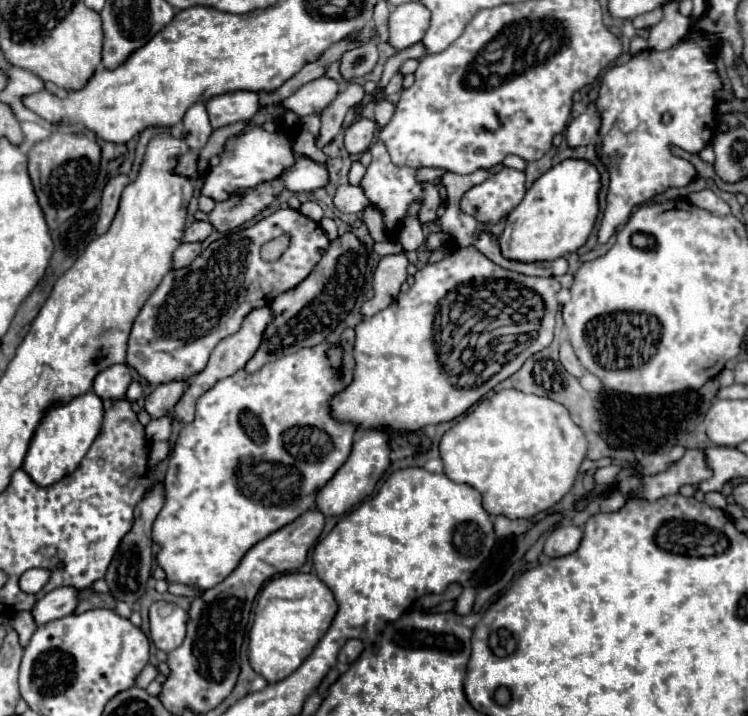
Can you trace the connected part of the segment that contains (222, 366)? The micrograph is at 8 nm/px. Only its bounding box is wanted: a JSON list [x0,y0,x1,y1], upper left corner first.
[175,307,273,423]

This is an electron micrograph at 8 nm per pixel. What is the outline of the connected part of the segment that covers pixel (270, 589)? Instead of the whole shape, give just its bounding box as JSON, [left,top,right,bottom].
[249,573,337,683]

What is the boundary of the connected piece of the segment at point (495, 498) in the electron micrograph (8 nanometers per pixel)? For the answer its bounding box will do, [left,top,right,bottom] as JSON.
[439,389,587,519]

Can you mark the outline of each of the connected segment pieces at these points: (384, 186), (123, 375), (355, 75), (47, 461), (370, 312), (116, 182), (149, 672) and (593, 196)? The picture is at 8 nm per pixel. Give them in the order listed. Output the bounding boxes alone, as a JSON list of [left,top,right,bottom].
[[361,141,441,229],[93,365,131,399],[341,39,379,79],[23,391,105,487],[361,255,407,317],[95,175,131,235],[137,665,159,689],[499,159,601,261]]

